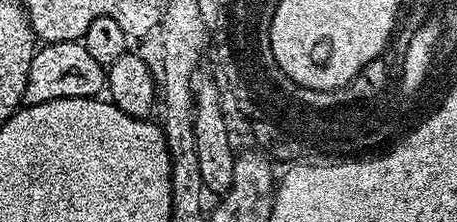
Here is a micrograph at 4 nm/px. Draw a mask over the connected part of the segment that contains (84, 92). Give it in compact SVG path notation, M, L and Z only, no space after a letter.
M81 41L39 45L32 56L32 68L28 68L28 84L24 84L22 101L35 106L65 98L98 98L106 85L106 71L107 67L94 59Z

